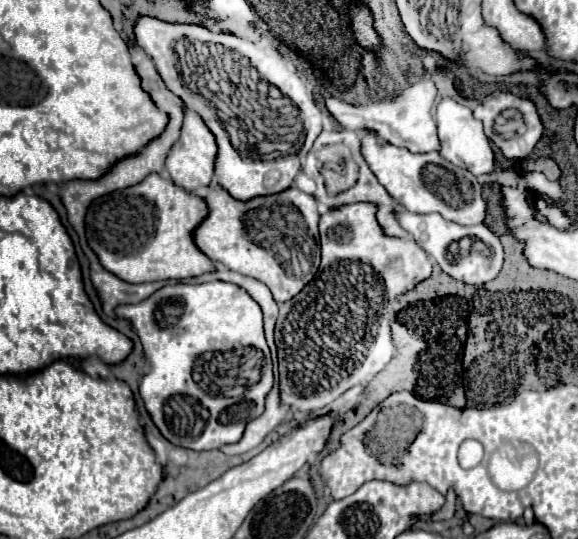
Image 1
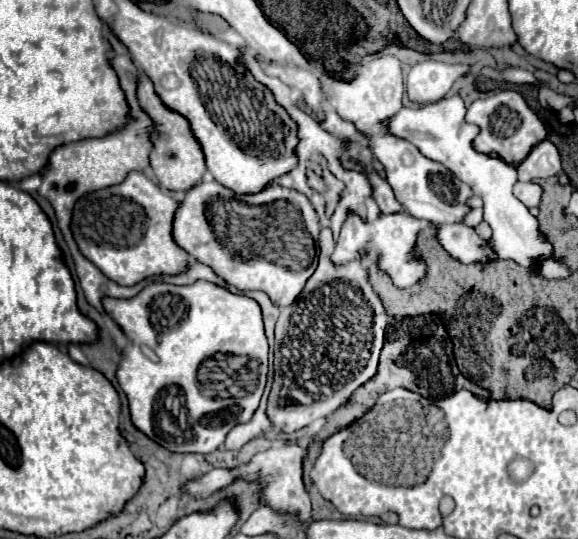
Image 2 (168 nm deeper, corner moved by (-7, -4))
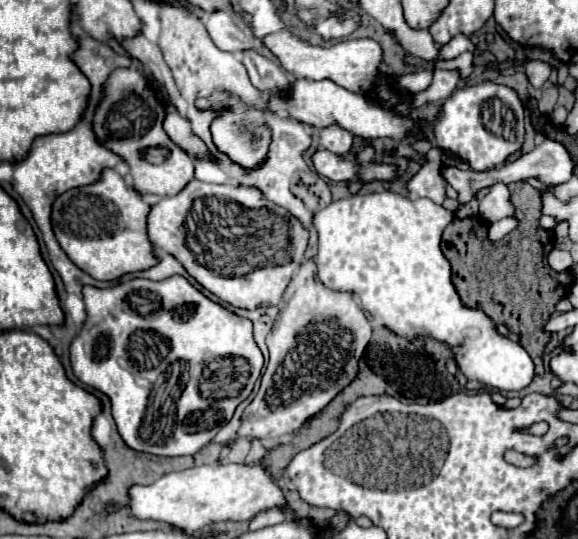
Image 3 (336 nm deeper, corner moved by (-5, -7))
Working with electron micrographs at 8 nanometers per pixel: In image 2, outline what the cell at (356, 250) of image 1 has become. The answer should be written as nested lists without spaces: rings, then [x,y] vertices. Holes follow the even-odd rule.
[[[324,228],[318,236],[318,246],[320,246],[320,256],[318,256],[318,266],[314,270],[314,274],[308,278],[304,290],[300,292],[300,296],[296,298],[296,302],[292,302],[290,306],[286,306],[278,320],[276,320],[276,342],[274,342],[274,382],[272,382],[272,390],[270,390],[270,398],[268,398],[268,408],[266,408],[266,414],[268,414],[268,420],[272,422],[272,428],[276,432],[282,432],[282,434],[288,434],[288,432],[294,432],[294,430],[300,430],[304,426],[308,426],[310,422],[318,420],[318,418],[324,418],[324,416],[330,416],[336,408],[340,408],[342,404],[348,402],[348,398],[352,396],[352,392],[362,386],[364,382],[368,382],[374,374],[376,374],[376,366],[378,366],[378,358],[380,358],[380,350],[384,346],[384,332],[386,332],[386,310],[382,308],[380,304],[380,298],[378,294],[372,290],[372,286],[368,284],[368,272],[364,268],[360,268],[360,262],[354,260],[342,268],[336,268],[330,260],[330,254],[334,250],[334,240],[332,240],[332,232],[328,228]]]

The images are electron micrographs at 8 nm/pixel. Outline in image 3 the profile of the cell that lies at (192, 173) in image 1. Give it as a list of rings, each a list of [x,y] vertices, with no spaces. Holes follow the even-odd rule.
[[[130,67],[116,69],[110,75],[110,81],[106,81],[106,99],[100,103],[100,107],[96,111],[94,131],[96,131],[96,137],[98,137],[98,141],[102,145],[110,147],[114,153],[118,153],[118,155],[122,155],[126,159],[126,163],[130,165],[130,177],[132,177],[134,189],[138,189],[140,193],[154,193],[154,195],[166,197],[166,195],[180,193],[194,179],[194,163],[182,149],[178,149],[178,145],[174,145],[174,141],[162,129],[164,107],[154,97],[152,89],[148,89],[146,81],[148,79],[138,69],[130,69]],[[142,111],[144,111],[144,119],[148,119],[144,135],[142,135]]]

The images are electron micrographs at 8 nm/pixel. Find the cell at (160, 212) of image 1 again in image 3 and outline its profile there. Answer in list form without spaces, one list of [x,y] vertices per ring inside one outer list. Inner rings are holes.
[[[104,169],[102,179],[98,183],[70,189],[54,201],[52,225],[54,225],[54,233],[56,233],[60,247],[82,271],[90,273],[98,281],[116,281],[126,273],[146,271],[146,269],[158,265],[158,261],[160,261],[160,257],[156,255],[156,249],[146,233],[148,213],[150,213],[150,205],[142,199],[140,191],[126,185],[124,177],[120,173],[116,173],[114,169]]]

